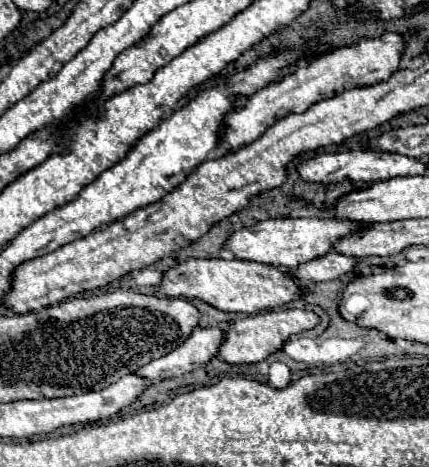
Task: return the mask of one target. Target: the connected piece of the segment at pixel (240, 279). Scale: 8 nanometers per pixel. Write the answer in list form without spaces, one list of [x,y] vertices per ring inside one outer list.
[[[186,260],[174,268],[168,268],[158,284],[160,294],[170,298],[198,298],[222,312],[244,312],[256,314],[260,310],[270,310],[288,304],[300,296],[300,286],[296,280],[274,266],[264,266],[258,262],[244,260]]]

